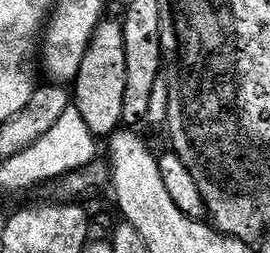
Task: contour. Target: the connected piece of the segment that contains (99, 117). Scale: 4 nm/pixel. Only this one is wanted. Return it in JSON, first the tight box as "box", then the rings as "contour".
{"box":[72,19,127,137],"contour":[[[104,19],[98,23],[94,38],[98,39],[97,35],[102,33],[106,39],[112,35],[112,43],[89,43],[72,87],[72,105],[95,137],[108,137],[115,133],[121,126],[120,117],[126,107],[127,55],[122,28],[119,20]]]}

